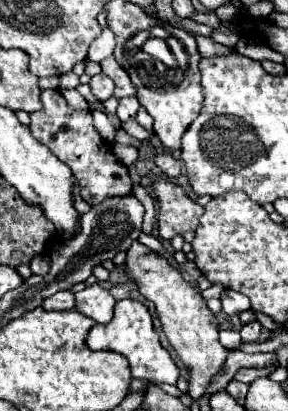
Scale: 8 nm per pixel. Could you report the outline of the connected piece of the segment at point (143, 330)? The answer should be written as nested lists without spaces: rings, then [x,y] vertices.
[[[134,299],[118,301],[114,307],[112,321],[106,325],[94,325],[92,331],[88,333],[86,343],[92,351],[116,351],[116,353],[128,357],[134,379],[170,383],[170,385],[176,385],[176,381],[178,381],[180,369],[174,363],[168,349],[162,347],[162,343],[154,331],[148,307],[140,301],[134,301]]]

